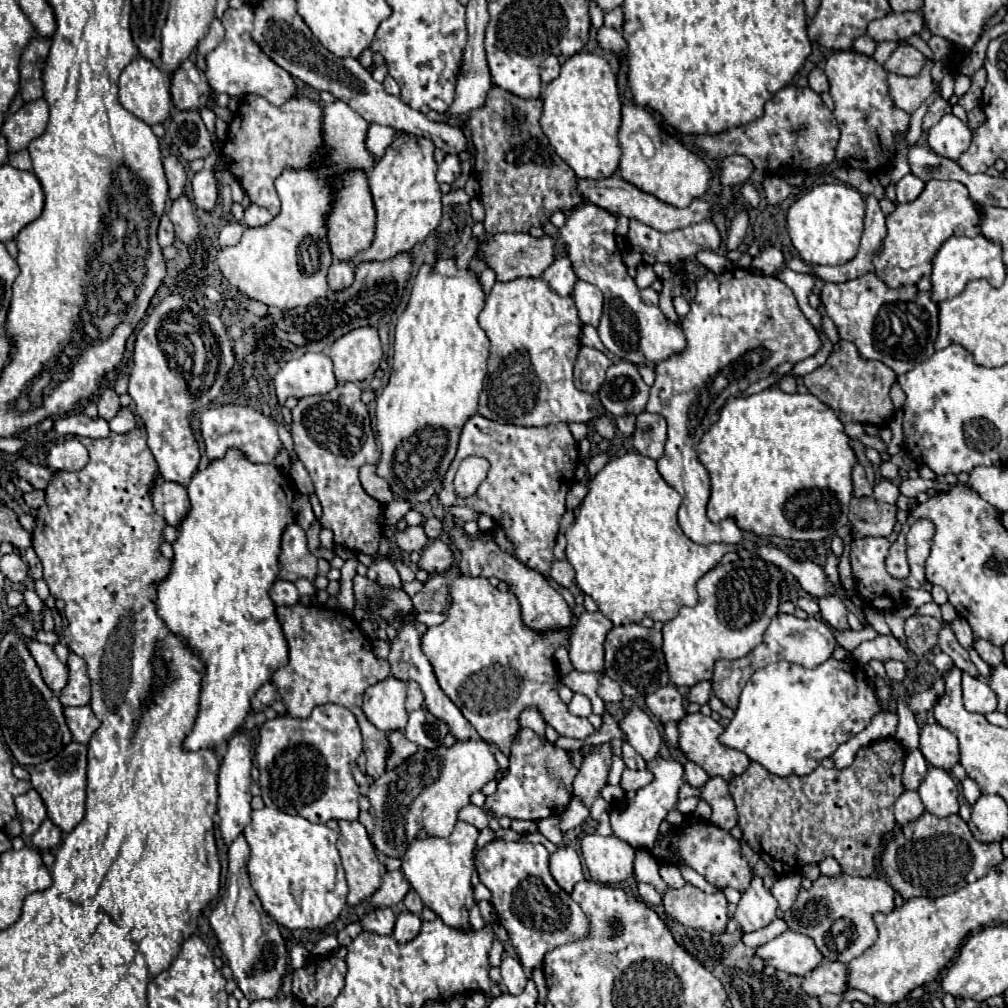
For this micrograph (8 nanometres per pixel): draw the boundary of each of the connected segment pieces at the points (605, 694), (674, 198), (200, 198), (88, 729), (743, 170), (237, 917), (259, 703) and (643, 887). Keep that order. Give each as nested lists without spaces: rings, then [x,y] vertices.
[[[602,674],[600,680],[598,680],[598,696],[604,702],[620,702],[622,700],[622,690],[620,690],[620,686],[612,678]]]
[[[636,104],[622,108],[618,142],[622,150],[618,174],[642,192],[656,196],[664,204],[672,204],[674,208],[686,208],[694,198],[700,198],[708,190],[708,166],[696,154],[688,152],[676,138],[666,134],[646,108]]]
[[[213,141],[213,149],[208,158],[204,159],[204,170],[194,174],[192,178],[192,194],[194,194],[194,204],[196,208],[202,208],[210,212],[216,206],[216,178],[214,178],[214,169],[216,160],[220,153],[220,147]]]
[[[80,706],[80,708],[64,708],[66,724],[72,732],[72,738],[80,744],[88,744],[92,734],[98,730],[100,720],[94,716],[90,706]]]
[[[728,156],[720,162],[720,184],[722,186],[740,186],[748,180],[754,166],[744,156]]]
[[[238,836],[228,850],[226,890],[220,902],[212,908],[210,926],[218,938],[218,946],[224,958],[228,960],[228,966],[234,972],[234,982],[244,992],[244,996],[250,1002],[262,998],[272,1000],[278,996],[282,978],[286,974],[288,950],[280,934],[280,926],[276,924],[276,920],[272,920],[272,916],[264,912],[256,892],[250,886],[246,862],[248,862],[248,844],[244,836]]]
[[[266,682],[252,698],[252,710],[254,712],[262,712],[266,706],[272,706],[272,702],[276,700],[276,688],[272,686],[272,682]]]
[[[638,882],[638,894],[646,904],[662,904],[662,896],[646,882]]]

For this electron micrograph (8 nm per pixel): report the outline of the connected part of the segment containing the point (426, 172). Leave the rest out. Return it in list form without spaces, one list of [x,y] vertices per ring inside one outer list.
[[[402,134],[394,146],[390,146],[384,158],[368,174],[370,192],[376,206],[376,236],[370,248],[358,252],[350,264],[382,262],[400,252],[410,252],[416,244],[424,242],[442,218],[442,194],[436,182],[434,144],[426,138]]]

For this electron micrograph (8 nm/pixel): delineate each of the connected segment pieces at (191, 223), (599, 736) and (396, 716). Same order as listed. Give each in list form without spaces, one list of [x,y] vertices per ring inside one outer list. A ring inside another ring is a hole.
[[[180,196],[178,200],[172,202],[172,208],[168,210],[168,216],[174,224],[174,232],[176,238],[180,238],[184,244],[192,244],[198,240],[200,236],[200,226],[198,226],[198,218],[192,210],[192,204],[186,196]]]
[[[606,712],[606,714],[602,714],[602,726],[600,726],[592,736],[588,736],[584,742],[586,742],[586,744],[606,744],[606,742],[610,742],[612,738],[624,740],[624,732],[620,732],[618,722]]]
[[[388,676],[386,680],[370,686],[364,692],[362,710],[366,718],[382,732],[404,730],[404,724],[408,722],[404,700],[406,700],[406,682]]]

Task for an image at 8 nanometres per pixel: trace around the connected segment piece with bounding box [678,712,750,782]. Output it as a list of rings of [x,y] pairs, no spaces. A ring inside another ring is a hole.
[[[698,712],[698,714],[686,714],[686,716],[680,720],[678,730],[680,730],[678,748],[684,752],[684,756],[686,756],[690,762],[694,762],[694,764],[698,764],[700,768],[704,768],[710,778],[720,776],[720,778],[724,778],[726,782],[730,782],[730,780],[734,780],[736,776],[740,776],[740,774],[748,768],[750,760],[748,760],[748,756],[746,756],[744,752],[736,752],[736,750],[726,748],[726,746],[722,746],[722,744],[718,742],[718,736],[724,732],[724,728],[722,728],[716,720],[712,720],[710,716],[702,716],[700,712]]]

